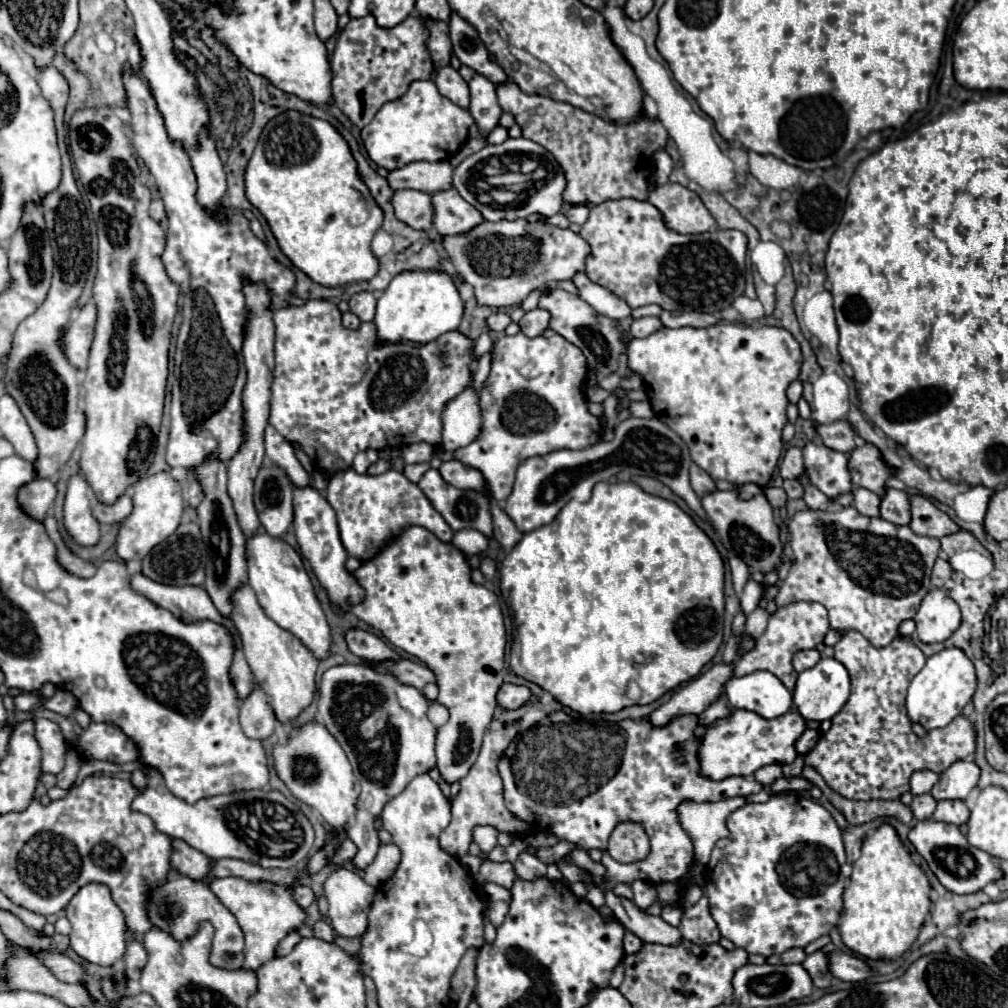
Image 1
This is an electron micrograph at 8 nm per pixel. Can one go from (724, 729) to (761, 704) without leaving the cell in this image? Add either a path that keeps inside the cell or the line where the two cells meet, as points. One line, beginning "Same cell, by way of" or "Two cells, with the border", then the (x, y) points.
Two cells, with the border (733, 709), (749, 710), (750, 712), (756, 712), (756, 714), (764, 718), (772, 719), (779, 718), (782, 714), (787, 714), (794, 708)

